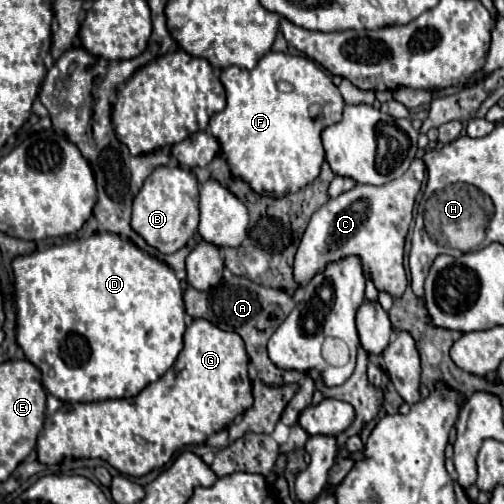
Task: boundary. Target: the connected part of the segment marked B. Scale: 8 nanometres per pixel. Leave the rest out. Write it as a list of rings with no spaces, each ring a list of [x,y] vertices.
[[[157,167],[143,183],[133,199],[131,229],[139,233],[147,245],[161,253],[175,253],[195,235],[199,223],[199,181],[191,171],[181,167]]]

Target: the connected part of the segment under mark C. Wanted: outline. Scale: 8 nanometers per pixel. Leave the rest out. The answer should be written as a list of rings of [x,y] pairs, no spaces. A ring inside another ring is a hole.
[[[415,159],[407,173],[383,187],[355,185],[351,191],[329,199],[317,209],[301,237],[295,253],[293,277],[299,287],[311,283],[311,279],[325,271],[327,265],[337,263],[345,257],[359,257],[365,279],[373,281],[377,291],[385,291],[391,297],[401,297],[407,289],[407,275],[403,267],[405,237],[413,217],[415,197],[425,179],[425,163]]]

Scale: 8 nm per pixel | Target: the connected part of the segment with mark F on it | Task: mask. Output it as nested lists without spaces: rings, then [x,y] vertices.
[[[269,51],[253,71],[239,67],[223,69],[221,83],[227,93],[227,107],[211,117],[209,133],[217,139],[221,155],[229,163],[231,175],[245,181],[255,193],[275,197],[297,193],[299,189],[313,183],[325,161],[321,133],[323,129],[341,121],[345,107],[343,97],[333,85],[331,77],[321,67],[317,67],[315,61],[303,55]]]

